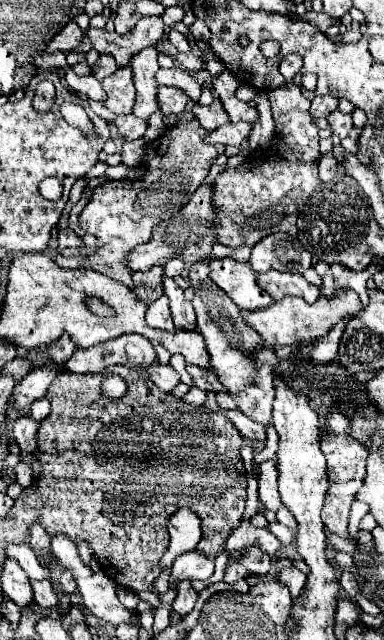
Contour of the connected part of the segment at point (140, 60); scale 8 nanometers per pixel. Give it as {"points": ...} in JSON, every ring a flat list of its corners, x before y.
{"points":[[145,48,145,50,137,52,131,58,129,66,133,70,133,84,135,84,135,90,137,90,133,114,139,116,139,118,149,118,153,112,159,110,159,102,157,102,159,84,155,80,155,72,159,70,157,50]]}

